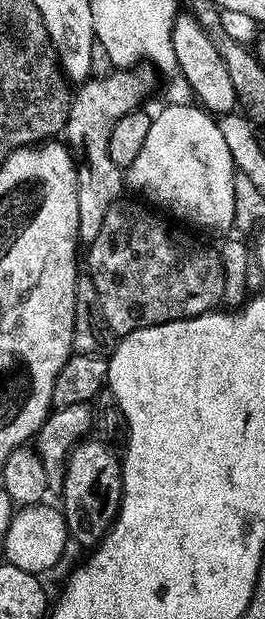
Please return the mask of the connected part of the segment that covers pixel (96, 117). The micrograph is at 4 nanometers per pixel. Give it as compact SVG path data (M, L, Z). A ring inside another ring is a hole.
M143 62L136 67L111 70L88 78L76 87L79 89L74 89L67 109L65 143L77 165L77 230L84 245L91 245L97 234L101 234L105 214L124 195L125 172L116 168L113 158L109 158L109 134L113 134L113 126L125 118L125 114L142 105L139 103L154 90L155 84L157 88L155 68Z

